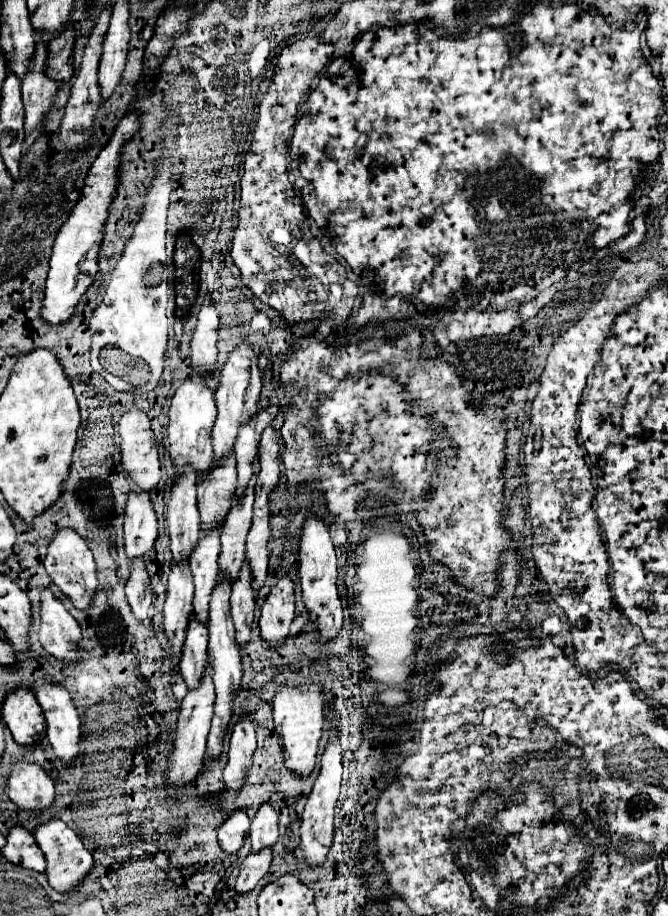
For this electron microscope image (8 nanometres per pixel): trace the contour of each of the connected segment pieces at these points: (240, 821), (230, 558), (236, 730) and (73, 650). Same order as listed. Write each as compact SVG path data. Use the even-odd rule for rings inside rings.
M235 810L225 818L219 828L219 844L227 854L235 854L241 848L241 842L249 832L249 824L251 820L243 810Z
M259 458L253 460L253 476L245 488L243 496L233 494L231 510L225 516L221 526L221 554L219 554L219 568L229 574L229 578L237 578L237 570L245 558L245 538L251 528L253 516L253 488L255 476L259 474Z
M241 714L239 720L233 724L229 752L227 752L227 766L223 772L223 780L227 790L239 790L247 768L251 764L251 754L257 748L255 728L249 714Z
M41 588L41 646L61 662L77 660L81 628L49 588Z

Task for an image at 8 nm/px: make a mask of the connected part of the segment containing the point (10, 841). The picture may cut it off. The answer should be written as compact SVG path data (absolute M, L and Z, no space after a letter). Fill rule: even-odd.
M17 824L17 826L9 828L5 838L7 838L7 844L1 848L3 858L7 858L13 864L21 864L29 870L35 870L35 872L45 870L45 860L29 830L25 830L21 824Z

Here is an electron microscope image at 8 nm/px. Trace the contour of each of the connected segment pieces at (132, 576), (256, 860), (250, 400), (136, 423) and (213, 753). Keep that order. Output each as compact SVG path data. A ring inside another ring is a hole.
M133 558L131 570L129 570L129 580L125 584L125 594L127 594L127 600L131 604L133 614L139 620L145 620L147 610L149 610L155 594L149 586L149 574L147 574L143 558Z
M263 848L259 852L253 852L249 854L245 860L243 860L243 866L241 866L241 872L237 876L237 892L249 892L255 888L255 884L267 874L271 866L271 848Z
M245 340L237 346L237 350L231 350L227 356L225 366L219 372L219 384L215 388L215 402L217 402L217 420L213 426L213 450L215 458L223 458L225 450L233 450L233 442L237 436L237 426L243 420L249 420L251 414L255 414L259 392L263 386L263 374L259 368L259 358L253 352L251 344Z
M131 408L119 420L123 470L141 490L153 490L161 480L157 442L143 410Z
M221 576L213 588L211 602L209 602L209 654L213 658L213 682L217 690L215 700L215 716L211 722L211 732L207 738L207 758L219 758L223 750L223 734L231 720L231 702L233 696L241 688L241 654L235 640L235 628L229 614L229 596L231 596L231 582L227 576Z

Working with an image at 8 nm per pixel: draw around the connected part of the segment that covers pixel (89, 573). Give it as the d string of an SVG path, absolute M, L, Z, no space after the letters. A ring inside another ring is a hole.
M59 528L47 548L47 556L45 556L45 570L51 576L51 580L55 582L55 586L59 586L59 590L69 596L73 600L73 604L81 610L89 608L91 604L91 596L97 590L97 576L95 576L95 560L91 550L87 548L85 540L73 530L73 528Z

